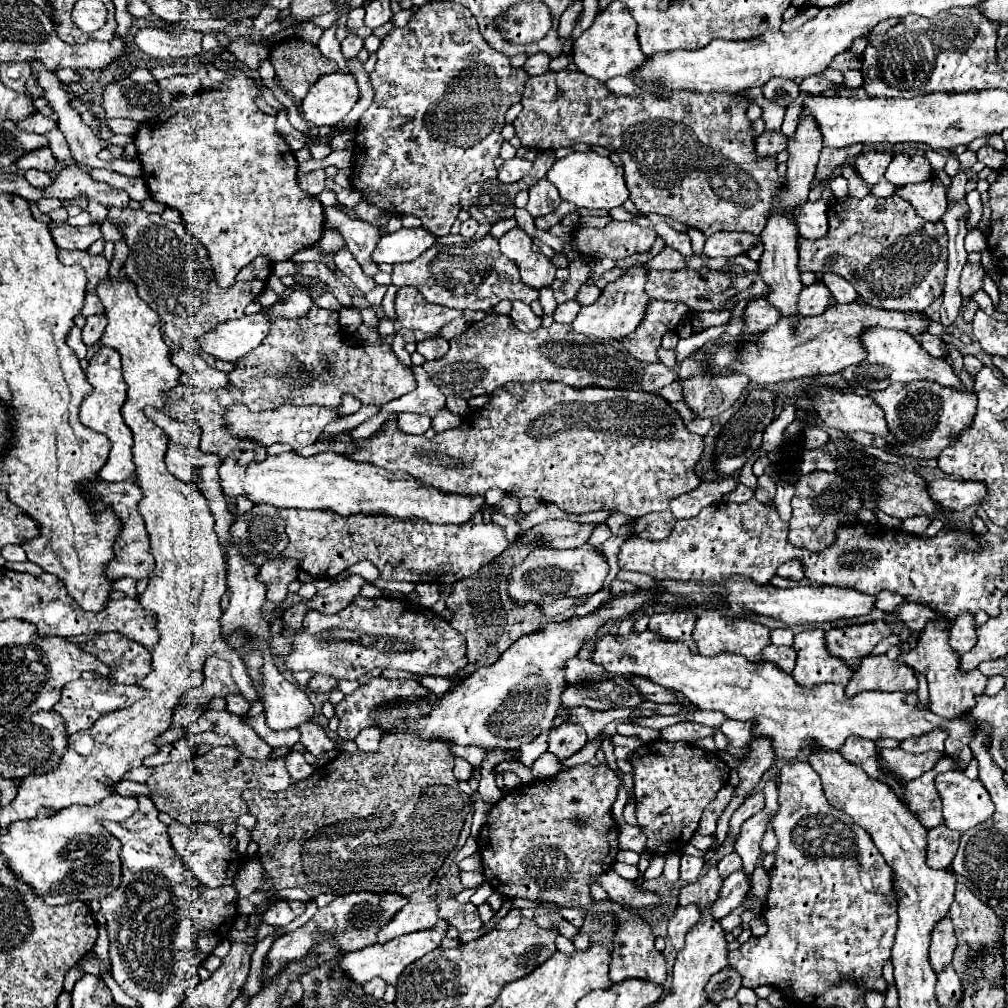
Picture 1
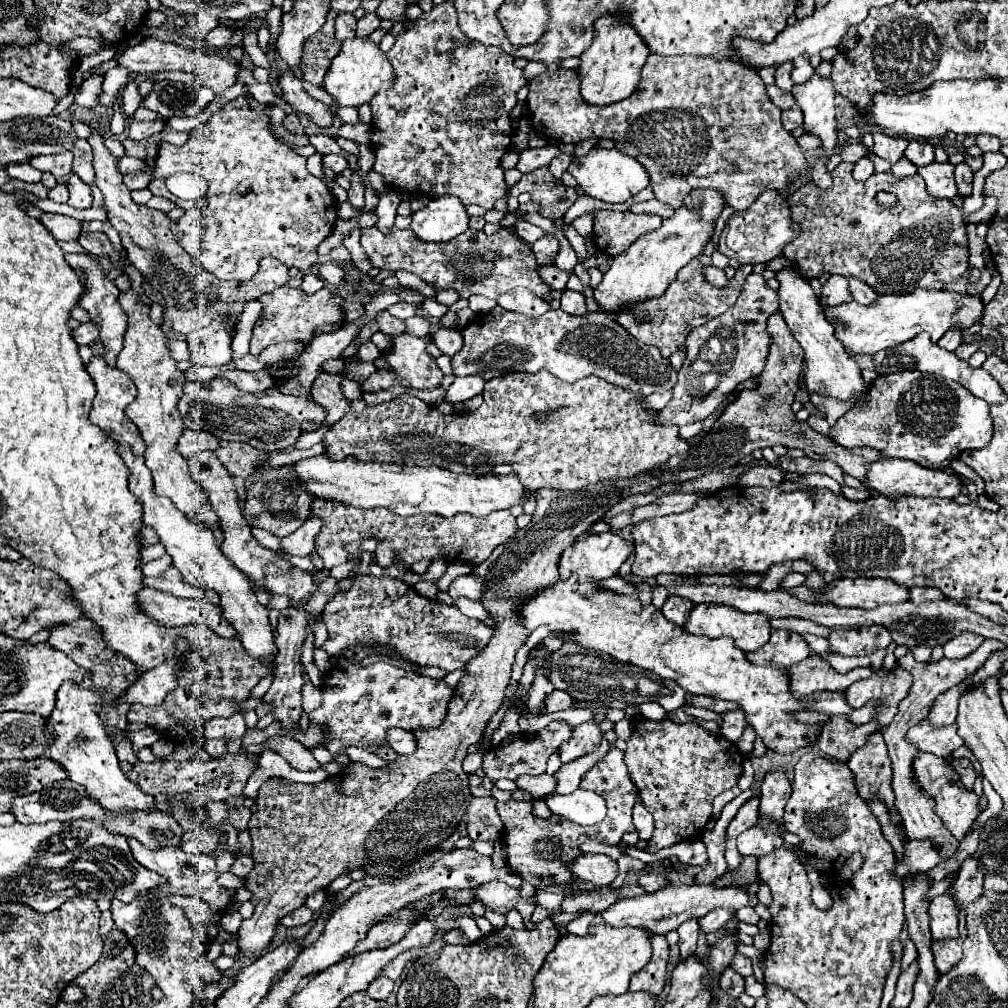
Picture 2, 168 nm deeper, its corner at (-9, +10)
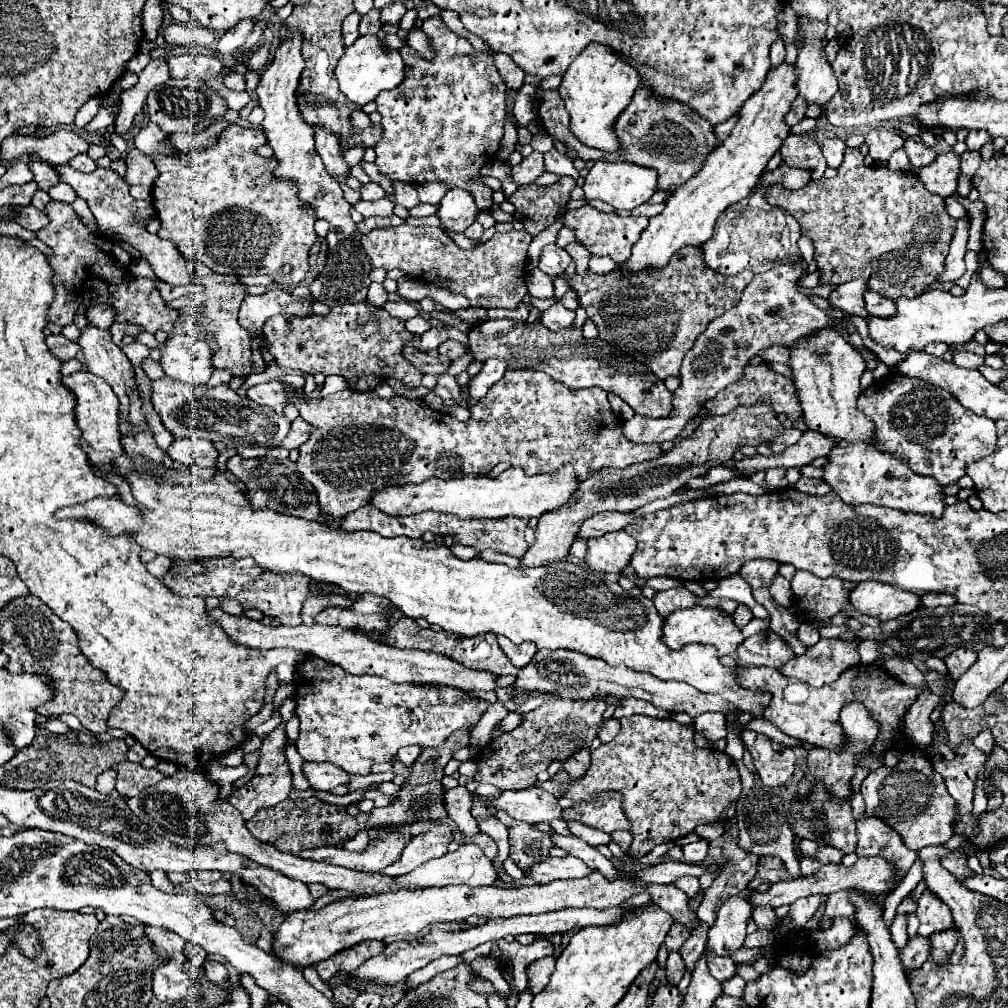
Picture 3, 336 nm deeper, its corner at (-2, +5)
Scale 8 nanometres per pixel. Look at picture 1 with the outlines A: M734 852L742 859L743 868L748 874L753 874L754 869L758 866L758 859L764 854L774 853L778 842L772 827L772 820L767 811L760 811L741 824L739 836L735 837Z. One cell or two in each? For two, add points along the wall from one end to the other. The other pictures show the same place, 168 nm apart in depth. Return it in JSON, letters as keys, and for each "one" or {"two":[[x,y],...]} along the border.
{"A":{"two":[[770,820],[766,824],[759,846],[763,854]]}}

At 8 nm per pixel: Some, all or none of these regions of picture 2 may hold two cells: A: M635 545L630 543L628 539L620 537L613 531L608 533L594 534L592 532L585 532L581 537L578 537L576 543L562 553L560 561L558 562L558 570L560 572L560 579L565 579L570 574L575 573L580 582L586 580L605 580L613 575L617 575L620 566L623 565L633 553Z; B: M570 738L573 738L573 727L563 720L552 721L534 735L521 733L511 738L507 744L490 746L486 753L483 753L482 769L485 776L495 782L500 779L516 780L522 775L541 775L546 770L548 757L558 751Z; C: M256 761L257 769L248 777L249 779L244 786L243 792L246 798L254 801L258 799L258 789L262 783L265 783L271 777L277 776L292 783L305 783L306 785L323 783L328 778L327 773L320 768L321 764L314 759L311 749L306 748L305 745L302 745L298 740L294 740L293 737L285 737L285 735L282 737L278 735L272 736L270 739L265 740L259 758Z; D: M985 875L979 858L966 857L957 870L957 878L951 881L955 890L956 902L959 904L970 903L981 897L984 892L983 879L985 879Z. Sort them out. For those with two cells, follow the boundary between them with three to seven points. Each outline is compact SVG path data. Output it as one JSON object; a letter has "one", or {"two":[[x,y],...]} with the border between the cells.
{"A":"one","B":"one","C":{"two":[[264,745],[280,754],[294,768],[311,771],[319,767]]},"D":"one"}

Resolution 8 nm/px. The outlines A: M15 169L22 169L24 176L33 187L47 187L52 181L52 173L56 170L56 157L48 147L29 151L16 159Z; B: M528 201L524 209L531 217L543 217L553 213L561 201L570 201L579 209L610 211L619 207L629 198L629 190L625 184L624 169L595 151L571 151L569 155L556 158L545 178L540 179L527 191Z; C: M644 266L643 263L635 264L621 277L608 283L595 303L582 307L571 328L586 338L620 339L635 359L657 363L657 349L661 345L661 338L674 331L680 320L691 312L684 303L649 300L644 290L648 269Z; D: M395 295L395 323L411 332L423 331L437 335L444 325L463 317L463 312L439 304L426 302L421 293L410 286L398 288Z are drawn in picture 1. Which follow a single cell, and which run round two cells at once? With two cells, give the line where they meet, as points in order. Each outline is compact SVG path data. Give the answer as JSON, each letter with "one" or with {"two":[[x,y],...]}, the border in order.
{"A":{"two":[[24,171],[32,167],[51,174]]},"B":{"two":[[544,178],[556,188],[558,194],[563,199]]},"C":{"two":[[649,300],[645,304],[643,316],[636,328],[622,340]]},"D":"one"}

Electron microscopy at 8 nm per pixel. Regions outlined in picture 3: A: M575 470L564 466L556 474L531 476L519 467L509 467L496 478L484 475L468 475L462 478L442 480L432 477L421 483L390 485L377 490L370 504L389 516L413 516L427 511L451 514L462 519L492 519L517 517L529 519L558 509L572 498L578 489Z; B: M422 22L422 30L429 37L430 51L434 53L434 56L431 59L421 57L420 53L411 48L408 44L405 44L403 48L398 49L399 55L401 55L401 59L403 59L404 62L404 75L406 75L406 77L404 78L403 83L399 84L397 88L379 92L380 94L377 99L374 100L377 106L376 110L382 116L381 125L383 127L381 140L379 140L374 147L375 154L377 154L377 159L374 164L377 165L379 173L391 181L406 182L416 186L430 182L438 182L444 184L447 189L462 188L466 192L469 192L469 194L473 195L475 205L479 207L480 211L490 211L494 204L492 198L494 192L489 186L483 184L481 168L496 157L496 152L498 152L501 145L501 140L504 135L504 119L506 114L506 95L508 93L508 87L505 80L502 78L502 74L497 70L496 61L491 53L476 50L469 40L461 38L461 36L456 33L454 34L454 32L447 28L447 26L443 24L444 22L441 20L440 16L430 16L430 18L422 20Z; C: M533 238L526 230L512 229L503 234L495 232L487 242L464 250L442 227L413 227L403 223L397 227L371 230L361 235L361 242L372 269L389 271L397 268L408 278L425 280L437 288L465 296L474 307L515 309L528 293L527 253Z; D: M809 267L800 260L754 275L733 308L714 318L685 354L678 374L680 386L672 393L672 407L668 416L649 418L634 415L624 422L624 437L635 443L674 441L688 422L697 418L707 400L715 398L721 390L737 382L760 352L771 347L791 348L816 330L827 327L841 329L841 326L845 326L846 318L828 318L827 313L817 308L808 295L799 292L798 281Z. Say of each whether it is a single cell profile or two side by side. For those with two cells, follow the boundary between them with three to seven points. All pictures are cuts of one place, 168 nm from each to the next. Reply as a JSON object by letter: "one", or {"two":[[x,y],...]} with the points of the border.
{"A":"one","B":"one","C":"one","D":"one"}

